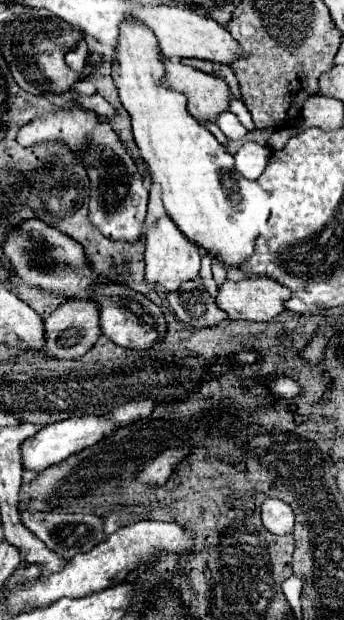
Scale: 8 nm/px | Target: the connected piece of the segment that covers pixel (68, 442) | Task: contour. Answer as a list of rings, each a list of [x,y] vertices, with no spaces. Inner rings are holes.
[[[128,401],[128,405],[114,409],[112,413],[108,413],[108,417],[68,417],[64,421],[46,425],[34,437],[30,437],[22,443],[24,469],[40,473],[50,465],[64,461],[68,455],[80,453],[86,447],[96,445],[100,439],[108,437],[108,433],[112,433],[112,429],[116,429],[116,425],[128,425],[128,421],[136,421],[136,417],[148,417],[148,413],[152,413],[154,407],[156,405],[152,405],[152,401]]]

